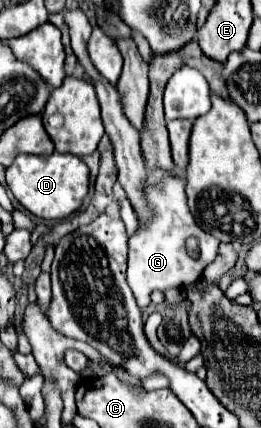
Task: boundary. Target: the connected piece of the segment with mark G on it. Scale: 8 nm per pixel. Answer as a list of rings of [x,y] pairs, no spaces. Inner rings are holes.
[[[150,171],[148,179],[146,179],[146,195],[148,201],[152,205],[154,211],[154,219],[150,225],[146,227],[138,227],[138,231],[130,237],[130,251],[128,251],[128,285],[136,297],[136,303],[140,309],[146,309],[150,305],[150,293],[154,289],[166,291],[170,287],[184,287],[186,283],[196,281],[204,267],[214,261],[214,257],[218,255],[218,245],[220,241],[216,237],[212,237],[210,233],[202,231],[194,217],[188,211],[186,205],[186,193],[184,193],[184,183],[186,179],[182,177],[174,177],[166,171]],[[166,185],[172,185],[166,187]],[[174,185],[180,185],[180,189],[174,189]],[[188,237],[196,237],[200,243],[200,253],[202,257],[196,261],[192,257],[188,257],[184,243]]]

